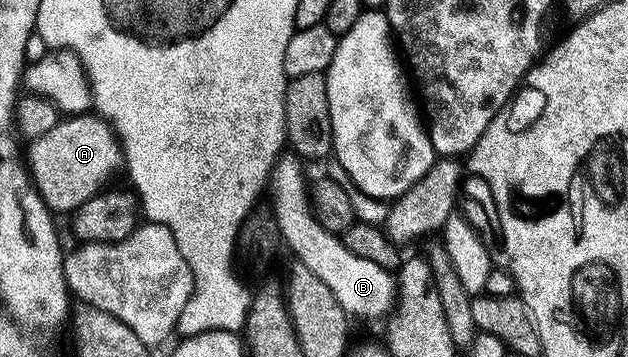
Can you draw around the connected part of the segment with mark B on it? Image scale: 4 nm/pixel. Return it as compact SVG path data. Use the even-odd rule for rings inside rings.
M294 154L283 155L272 170L269 179L271 207L281 230L283 243L294 252L296 260L309 268L314 276L334 292L338 304L353 319L384 318L395 311L398 303L398 282L393 271L383 270L378 264L356 256L344 246L335 234L326 232L317 223L311 210L311 195L308 179L304 174L303 161Z

